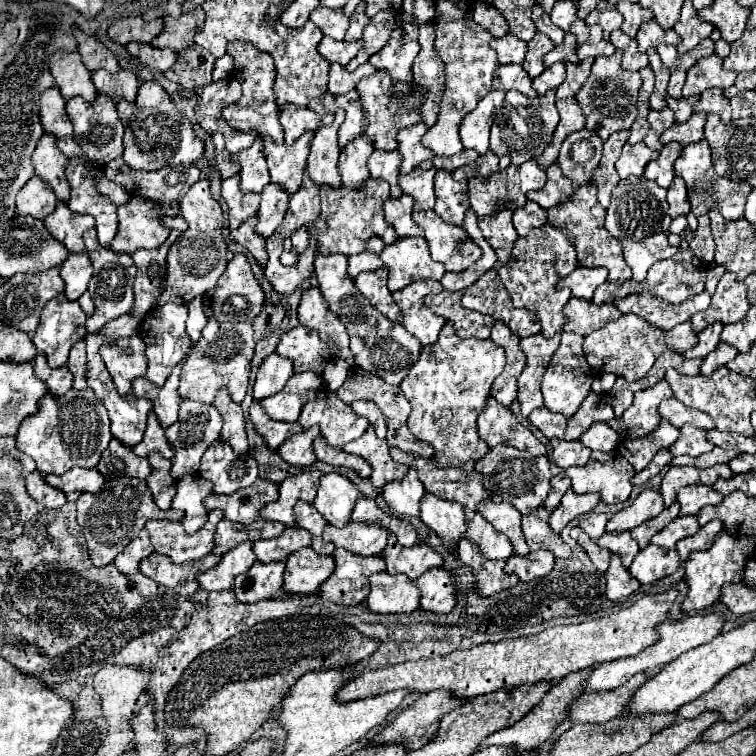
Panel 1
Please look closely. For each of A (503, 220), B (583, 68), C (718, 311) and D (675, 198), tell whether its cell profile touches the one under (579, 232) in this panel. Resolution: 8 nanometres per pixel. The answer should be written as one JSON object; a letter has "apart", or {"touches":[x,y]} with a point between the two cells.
{"A":"apart","B":"apart","C":"apart","D":"apart"}

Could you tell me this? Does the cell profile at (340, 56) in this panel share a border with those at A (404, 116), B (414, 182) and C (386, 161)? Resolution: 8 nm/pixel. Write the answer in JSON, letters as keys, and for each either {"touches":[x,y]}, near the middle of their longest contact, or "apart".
{"A":"apart","B":"apart","C":"apart"}

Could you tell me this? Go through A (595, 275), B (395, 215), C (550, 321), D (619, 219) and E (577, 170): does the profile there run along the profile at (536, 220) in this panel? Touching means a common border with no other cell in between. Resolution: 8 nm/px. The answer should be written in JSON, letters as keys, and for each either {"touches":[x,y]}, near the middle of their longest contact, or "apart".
{"A":"apart","B":"apart","C":{"touches":[532,229]},"D":"apart","E":"apart"}

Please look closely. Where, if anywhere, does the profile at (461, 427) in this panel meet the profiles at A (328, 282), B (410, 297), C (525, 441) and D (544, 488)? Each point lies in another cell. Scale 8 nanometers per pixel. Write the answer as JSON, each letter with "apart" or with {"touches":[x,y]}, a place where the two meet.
{"A":{"touches":[412,365]},"B":{"touches":[437,337]},"C":{"touches":[476,426]},"D":{"touches":[480,458]}}

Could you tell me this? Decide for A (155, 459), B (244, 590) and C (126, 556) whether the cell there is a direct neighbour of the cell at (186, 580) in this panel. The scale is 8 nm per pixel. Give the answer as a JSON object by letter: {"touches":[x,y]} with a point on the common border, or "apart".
{"A":"apart","B":"apart","C":{"touches":[143,559]}}

